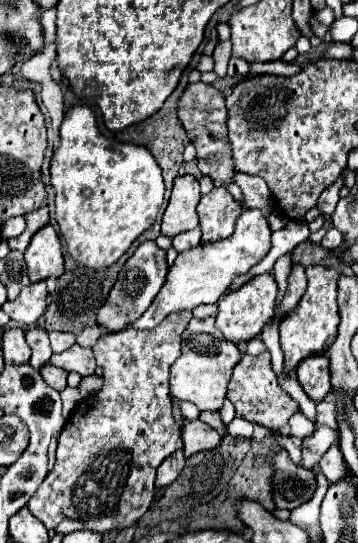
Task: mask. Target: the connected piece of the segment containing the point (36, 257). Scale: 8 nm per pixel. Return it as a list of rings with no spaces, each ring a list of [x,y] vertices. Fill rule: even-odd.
[[[51,224],[37,230],[25,250],[25,264],[31,282],[63,274],[63,252],[57,232]]]

